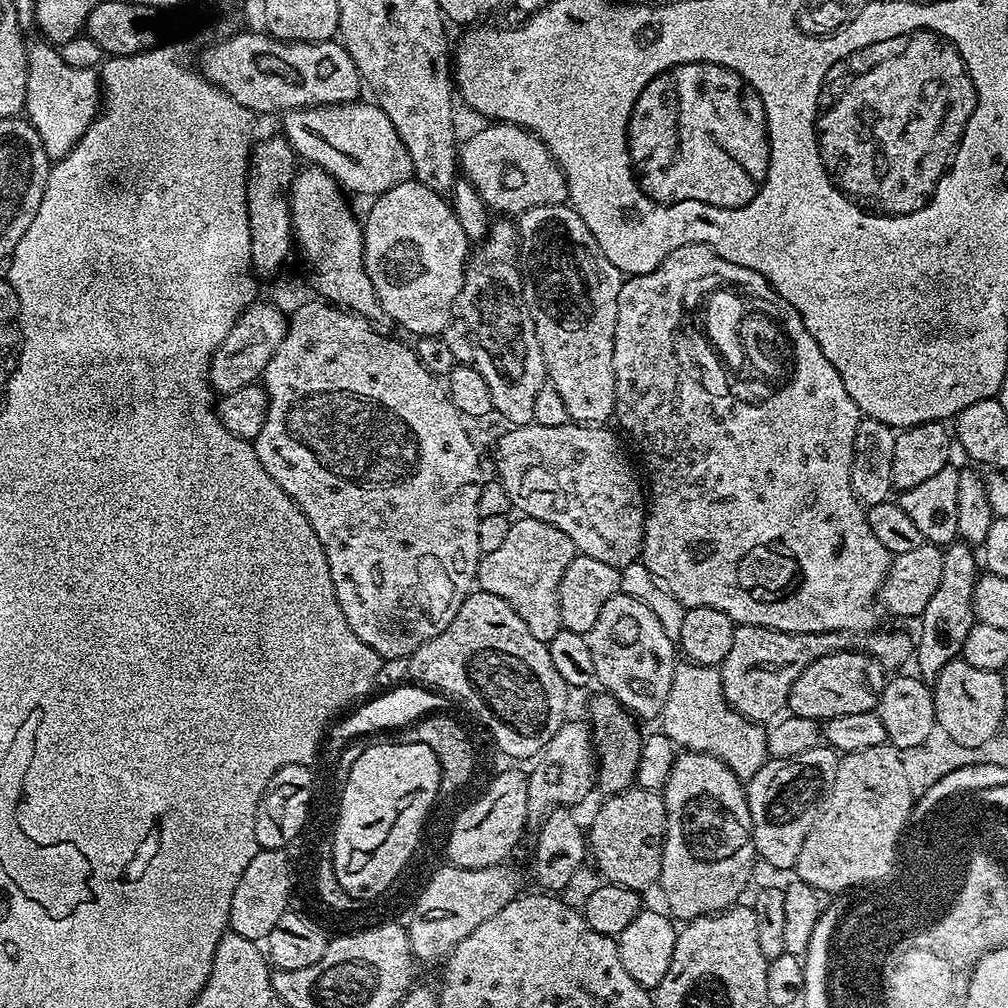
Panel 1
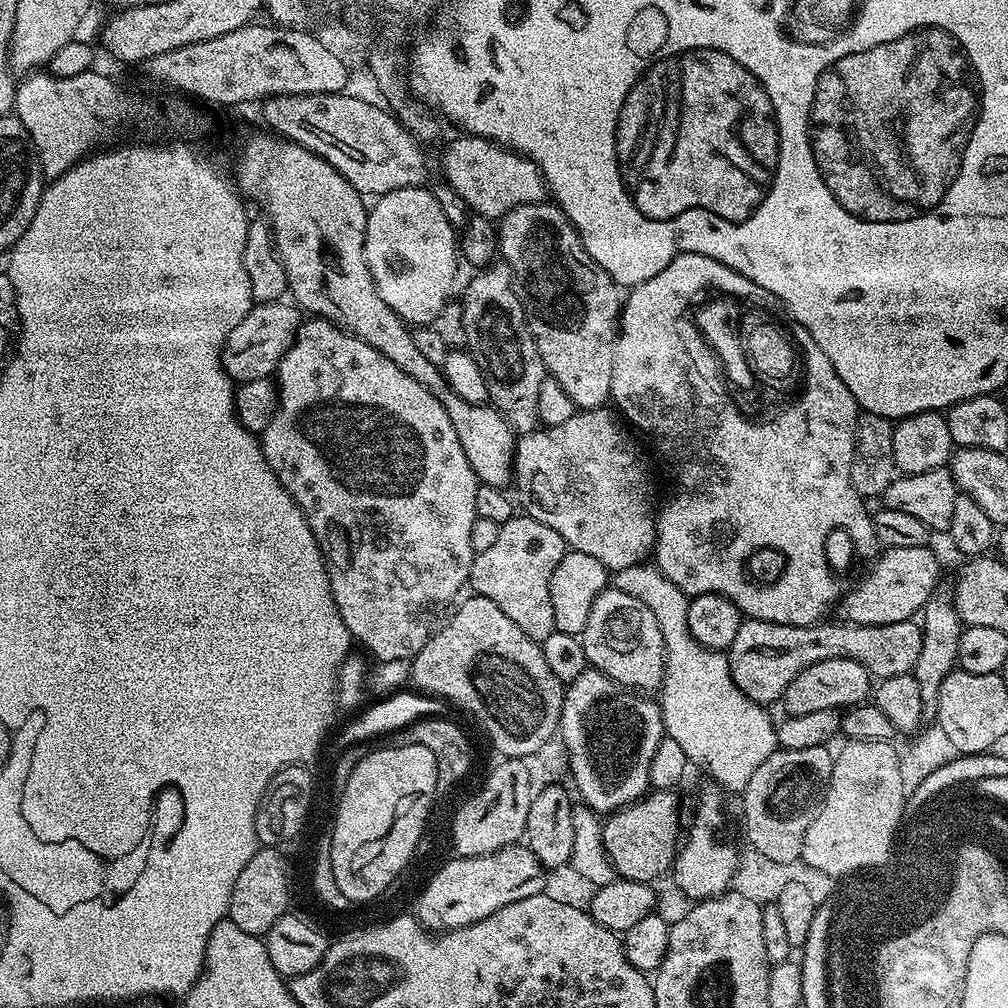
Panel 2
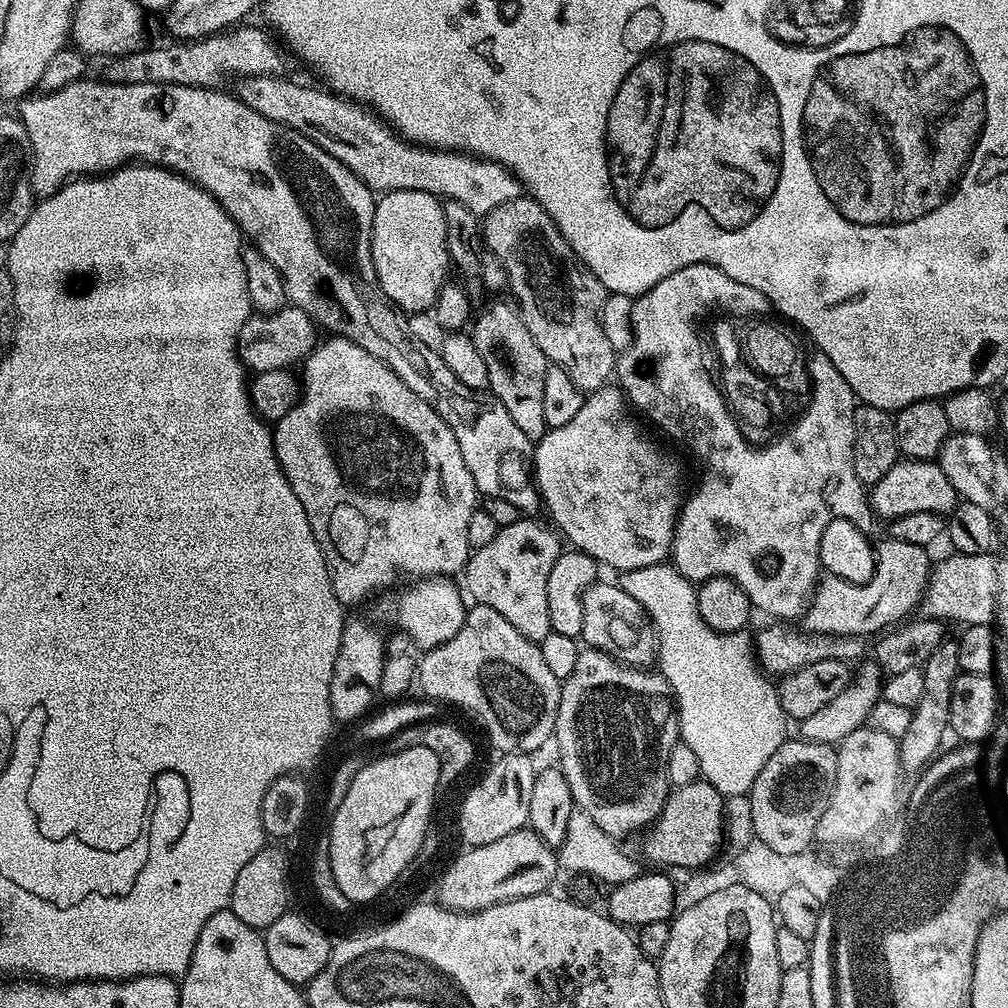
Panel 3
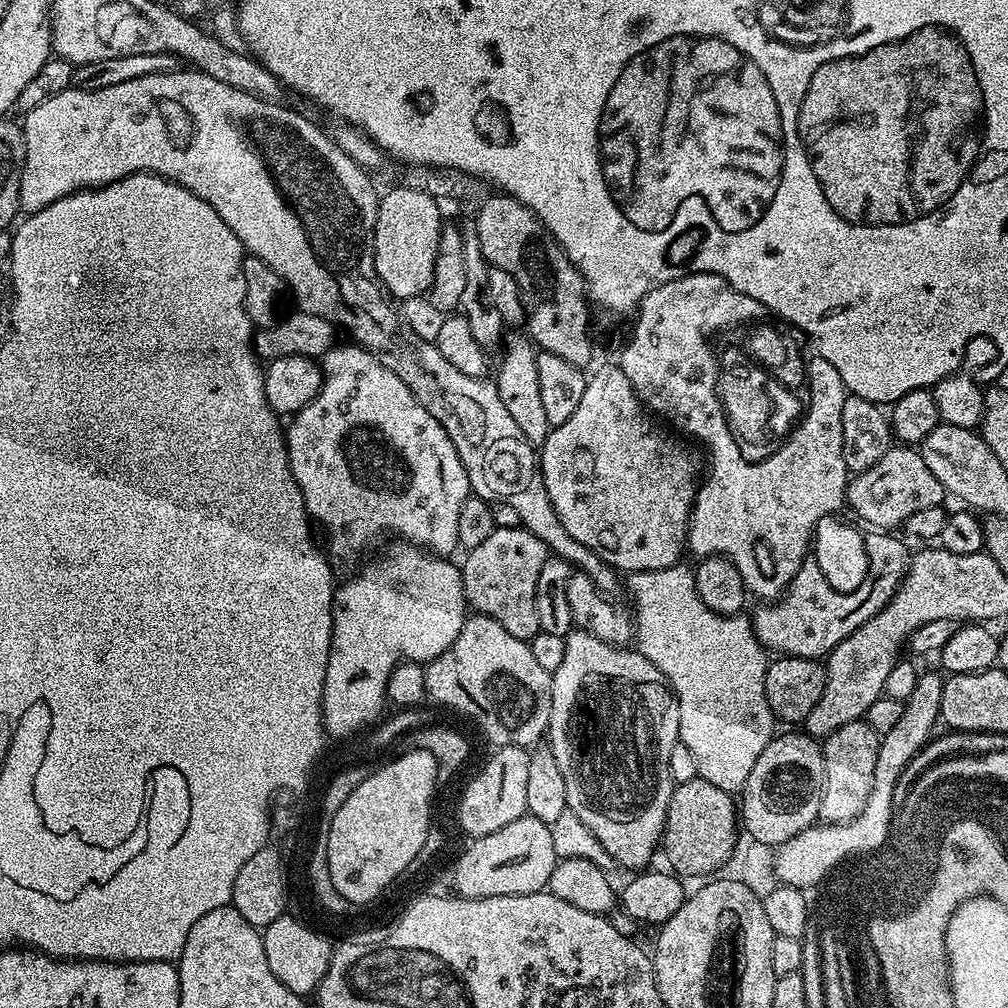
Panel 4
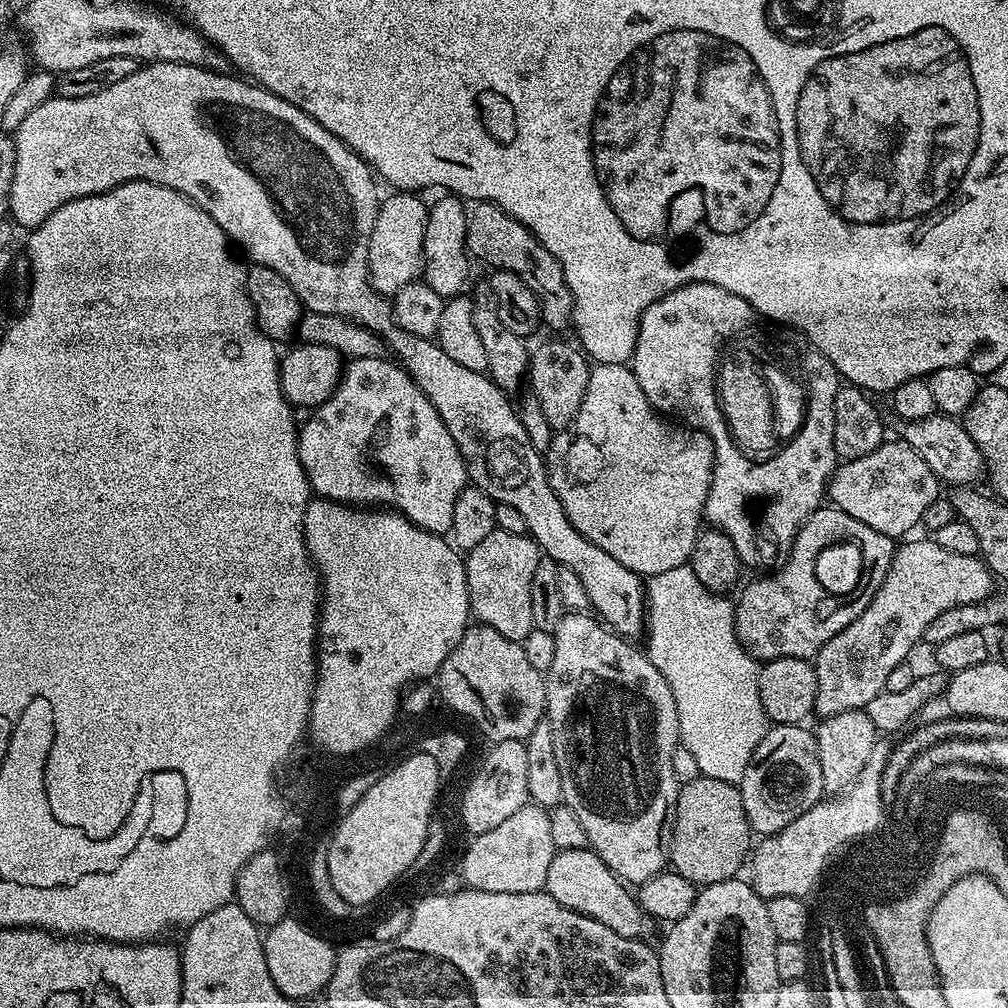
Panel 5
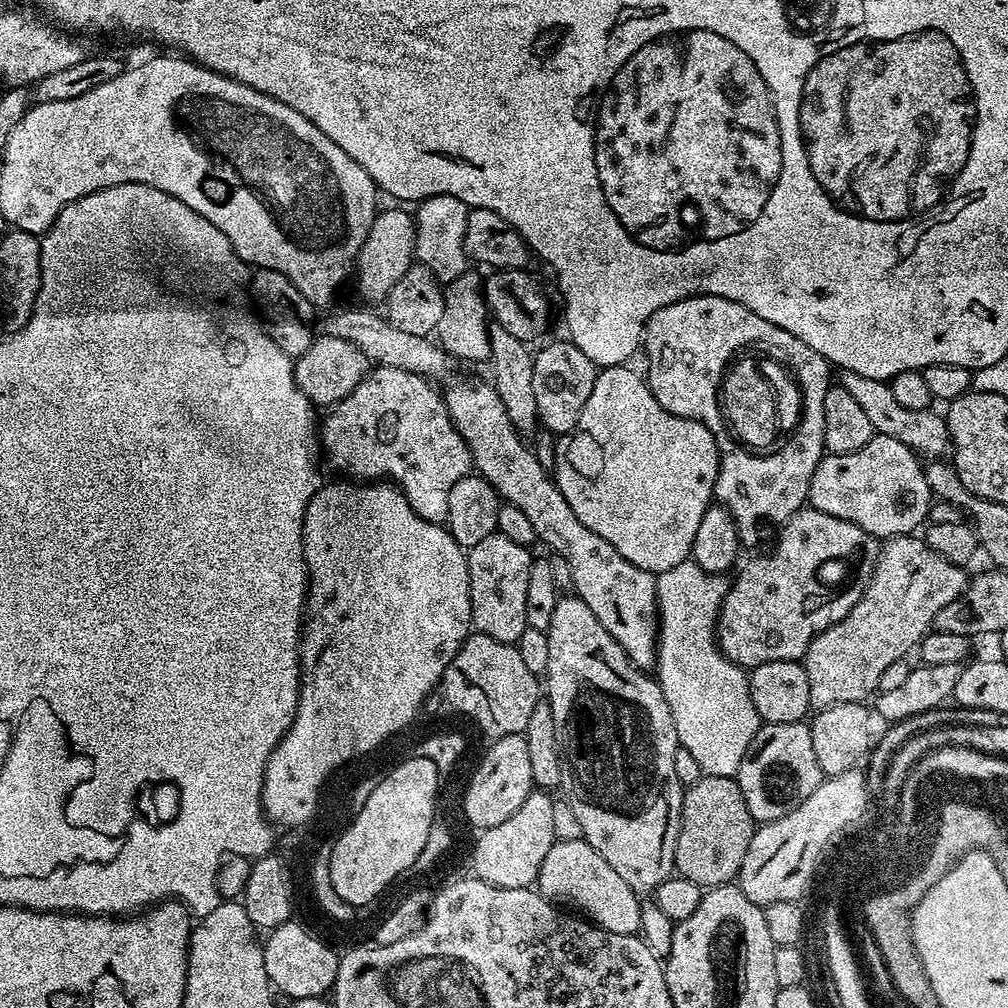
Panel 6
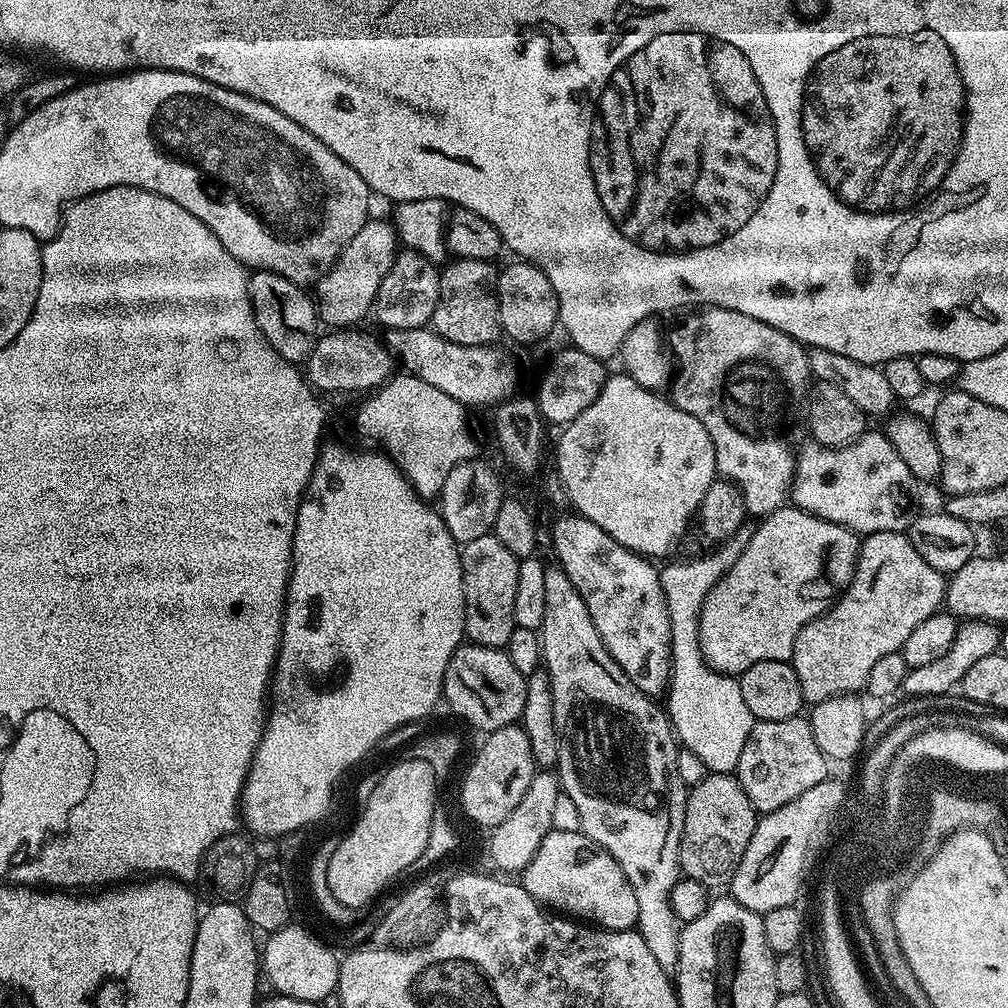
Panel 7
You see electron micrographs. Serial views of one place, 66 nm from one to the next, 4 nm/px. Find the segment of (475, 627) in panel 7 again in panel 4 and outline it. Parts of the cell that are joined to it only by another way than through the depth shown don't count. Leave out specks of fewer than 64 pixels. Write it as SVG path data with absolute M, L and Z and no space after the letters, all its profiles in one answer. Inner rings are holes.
M526 527L518 528L497 528L492 531L490 538L484 539L479 546L467 549L468 556L460 568L460 577L464 583L464 599L467 607L473 613L489 616L498 622L498 626L503 626L509 634L514 634L514 638L519 640L532 641L538 635L540 623L538 622L538 573L542 570L542 562L548 560L550 553L548 548Z

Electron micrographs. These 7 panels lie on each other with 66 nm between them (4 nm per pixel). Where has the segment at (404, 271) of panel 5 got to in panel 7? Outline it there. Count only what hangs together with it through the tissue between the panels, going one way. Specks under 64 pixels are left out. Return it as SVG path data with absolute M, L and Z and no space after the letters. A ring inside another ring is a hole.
M369 218L354 234L354 238L344 247L342 254L336 259L331 271L315 285L314 292L318 297L318 316L336 330L344 330L356 326L364 315L373 311L378 294L378 286L382 286L382 278L390 274L390 266L396 261L398 237L395 227L384 220Z

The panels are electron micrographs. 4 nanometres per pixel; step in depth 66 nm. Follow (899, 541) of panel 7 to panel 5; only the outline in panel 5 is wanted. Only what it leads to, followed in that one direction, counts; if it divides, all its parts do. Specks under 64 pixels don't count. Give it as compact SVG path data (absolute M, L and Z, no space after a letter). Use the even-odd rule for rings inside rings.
M935 539L912 540L909 544L901 543L892 555L892 565L884 576L882 586L876 591L876 597L822 650L814 657L814 667L816 670L816 707L814 709L817 717L823 718L842 714L850 710L867 709L868 703L878 694L884 691L886 677L894 666L905 663L909 659L912 647L916 643L924 640L924 631L938 614L943 614L945 610L950 610L950 606L966 606L967 604L977 604L993 595L994 575L988 565L984 563L979 555L967 556L966 554L954 554L951 550L942 550L942 546L936 544Z

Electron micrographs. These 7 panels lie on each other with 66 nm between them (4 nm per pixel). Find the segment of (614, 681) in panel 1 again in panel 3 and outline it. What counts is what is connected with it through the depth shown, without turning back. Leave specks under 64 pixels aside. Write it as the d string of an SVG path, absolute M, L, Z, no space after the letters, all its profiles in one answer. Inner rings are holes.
M597 582L584 591L582 598L582 630L579 639L589 648L596 648L613 656L620 664L627 664L629 668L644 668L653 663L657 655L656 638L652 630L652 622L644 607L626 590L620 588L619 583L603 584Z

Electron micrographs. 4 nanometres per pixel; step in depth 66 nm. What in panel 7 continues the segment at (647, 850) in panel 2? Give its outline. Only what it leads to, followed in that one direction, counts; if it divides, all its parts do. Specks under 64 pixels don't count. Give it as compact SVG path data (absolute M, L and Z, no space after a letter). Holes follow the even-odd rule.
M709 774L702 782L688 788L688 797L684 807L682 822L682 838L680 839L680 870L689 880L702 882L710 890L716 890L719 884L727 885L736 873L738 862L742 862L742 854L746 854L746 846L750 846L750 838L754 838L754 830L758 813L750 802L746 790L742 790L740 781L732 774Z

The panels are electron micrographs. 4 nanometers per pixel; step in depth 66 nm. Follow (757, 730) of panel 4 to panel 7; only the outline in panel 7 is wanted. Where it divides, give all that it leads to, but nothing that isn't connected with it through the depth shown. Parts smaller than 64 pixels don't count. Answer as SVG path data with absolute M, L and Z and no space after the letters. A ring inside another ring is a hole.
M746 522L729 540L723 541L717 547L720 548L717 552L708 552L705 556L694 557L693 560L676 560L673 564L663 565L660 568L662 594L666 594L666 606L670 614L670 642L672 643L672 676L668 680L666 689L668 719L672 722L672 731L675 732L677 741L694 754L698 754L698 758L702 758L702 762L712 774L735 773L738 758L742 758L742 746L746 746L746 738L750 738L754 721L750 710L746 707L746 702L742 699L739 679L715 672L704 661L704 655L700 649L700 611L710 590L730 570L730 566L738 562L742 550L750 546L750 538L755 529L755 523Z

